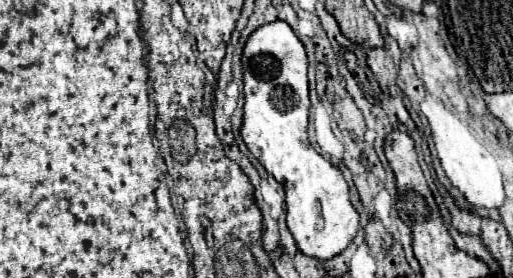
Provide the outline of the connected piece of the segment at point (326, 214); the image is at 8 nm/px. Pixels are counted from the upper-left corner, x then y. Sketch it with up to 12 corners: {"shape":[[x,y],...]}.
{"shape":[[283,20],[243,50],[241,136],[285,188],[311,258],[359,230],[341,170],[307,138],[303,42]]}

